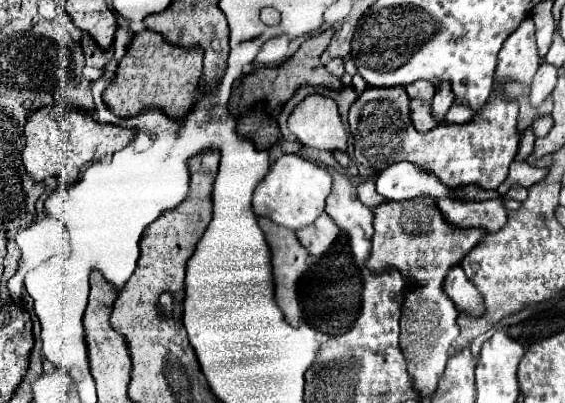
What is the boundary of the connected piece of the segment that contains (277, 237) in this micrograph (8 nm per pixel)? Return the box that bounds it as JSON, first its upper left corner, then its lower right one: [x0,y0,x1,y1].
[259,217,309,325]

